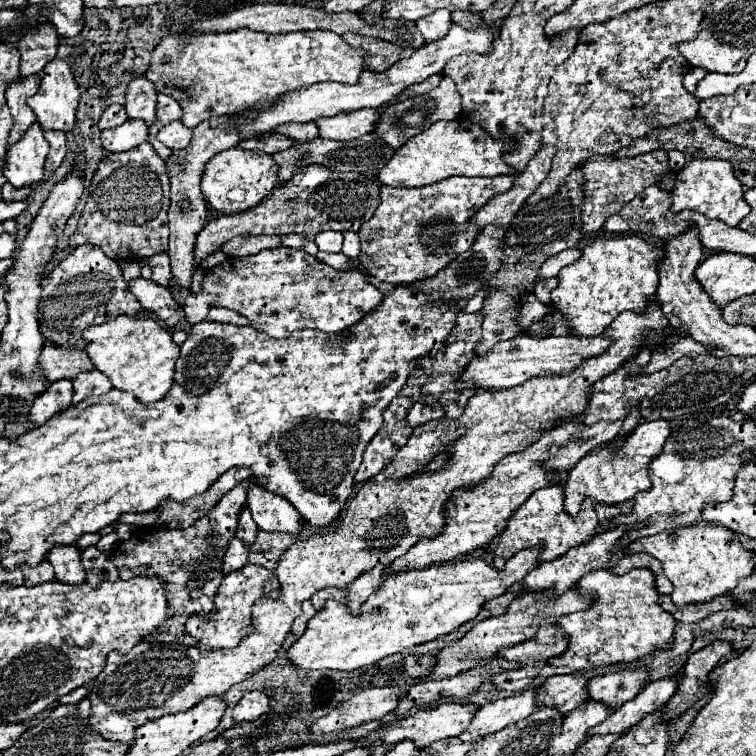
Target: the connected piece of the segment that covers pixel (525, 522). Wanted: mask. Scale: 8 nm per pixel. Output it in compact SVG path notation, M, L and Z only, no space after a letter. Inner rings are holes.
M558 479L556 483L534 491L524 501L524 505L512 515L512 519L508 521L508 527L498 537L496 551L494 551L494 567L504 567L506 559L512 557L516 551L530 549L534 545L544 547L540 561L552 561L552 559L564 555L570 547L576 547L584 541L590 541L590 537L594 535L596 525L598 525L598 517L596 517L592 499L586 499L582 503L576 517L572 517L564 511L564 483Z

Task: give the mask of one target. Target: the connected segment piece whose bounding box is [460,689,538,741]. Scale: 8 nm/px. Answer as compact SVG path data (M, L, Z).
M526 689L520 695L508 697L508 699L496 699L476 713L472 723L464 733L460 733L462 741L472 741L478 735L490 735L496 731L502 731L504 727L522 721L524 717L532 715L536 707L536 691L538 689Z

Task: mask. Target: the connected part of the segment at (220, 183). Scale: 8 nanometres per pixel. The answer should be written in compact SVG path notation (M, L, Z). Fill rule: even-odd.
M238 147L226 149L218 155L214 155L202 175L202 195L208 201L208 205L218 213L240 213L250 207L256 207L266 195L278 185L276 177L276 163L270 155L264 155L260 151L244 151Z

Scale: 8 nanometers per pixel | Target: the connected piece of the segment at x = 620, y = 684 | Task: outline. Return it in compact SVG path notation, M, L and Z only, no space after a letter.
M646 667L618 669L614 673L610 671L606 675L592 677L588 681L588 693L590 699L602 701L616 709L640 693L640 689L644 687L644 679L648 679Z

